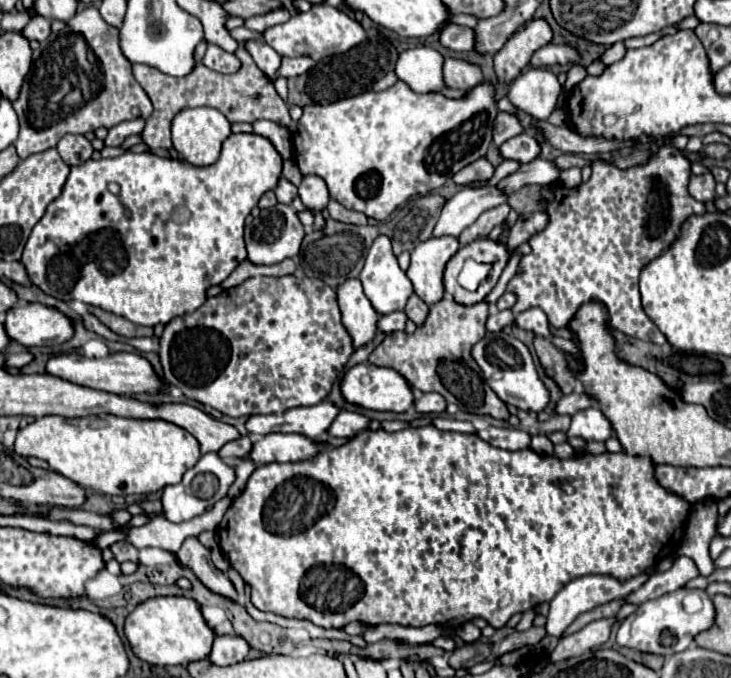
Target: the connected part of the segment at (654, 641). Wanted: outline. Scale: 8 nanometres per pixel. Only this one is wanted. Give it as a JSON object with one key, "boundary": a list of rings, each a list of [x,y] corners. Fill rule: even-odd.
{"boundary":[[[677,589],[659,599],[651,599],[639,605],[637,613],[629,615],[621,623],[617,631],[617,643],[623,647],[633,647],[639,651],[667,657],[671,653],[685,651],[693,643],[697,633],[713,627],[713,619],[715,619],[713,599],[707,595],[705,589]]]}

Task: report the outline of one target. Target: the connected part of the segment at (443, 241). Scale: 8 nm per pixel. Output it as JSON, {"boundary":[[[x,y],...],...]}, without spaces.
{"boundary":[[[443,235],[441,239],[431,237],[413,249],[407,277],[411,279],[415,293],[427,305],[443,299],[443,269],[457,249],[459,239],[451,235]]]}

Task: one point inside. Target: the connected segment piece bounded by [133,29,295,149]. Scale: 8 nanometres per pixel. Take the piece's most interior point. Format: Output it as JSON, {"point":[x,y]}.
{"point":[246,96]}

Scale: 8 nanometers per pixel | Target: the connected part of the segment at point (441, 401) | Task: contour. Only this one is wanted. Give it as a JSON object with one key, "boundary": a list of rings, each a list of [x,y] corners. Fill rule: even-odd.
{"boundary":[[[425,393],[425,395],[419,395],[415,399],[415,409],[423,415],[427,415],[427,413],[445,413],[447,401],[439,393]]]}

